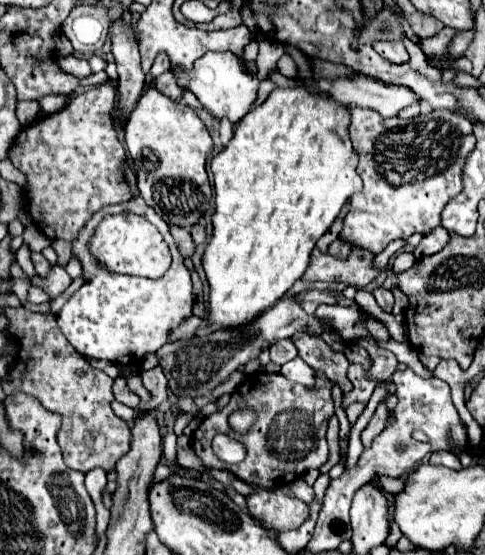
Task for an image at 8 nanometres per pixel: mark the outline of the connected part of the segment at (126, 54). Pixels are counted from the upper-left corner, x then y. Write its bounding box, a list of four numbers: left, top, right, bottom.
[111,18,145,112]

